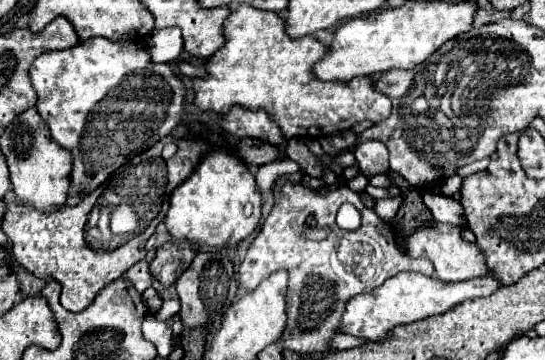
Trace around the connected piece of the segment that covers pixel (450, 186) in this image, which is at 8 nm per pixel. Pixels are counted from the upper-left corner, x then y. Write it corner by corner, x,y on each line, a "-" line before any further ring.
457,174
448,177
441,187
441,192
444,196
452,196
459,192
463,178

